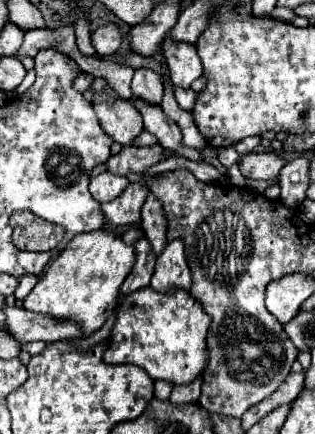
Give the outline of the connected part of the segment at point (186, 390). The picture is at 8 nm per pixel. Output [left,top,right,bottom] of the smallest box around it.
[170,375,202,403]

